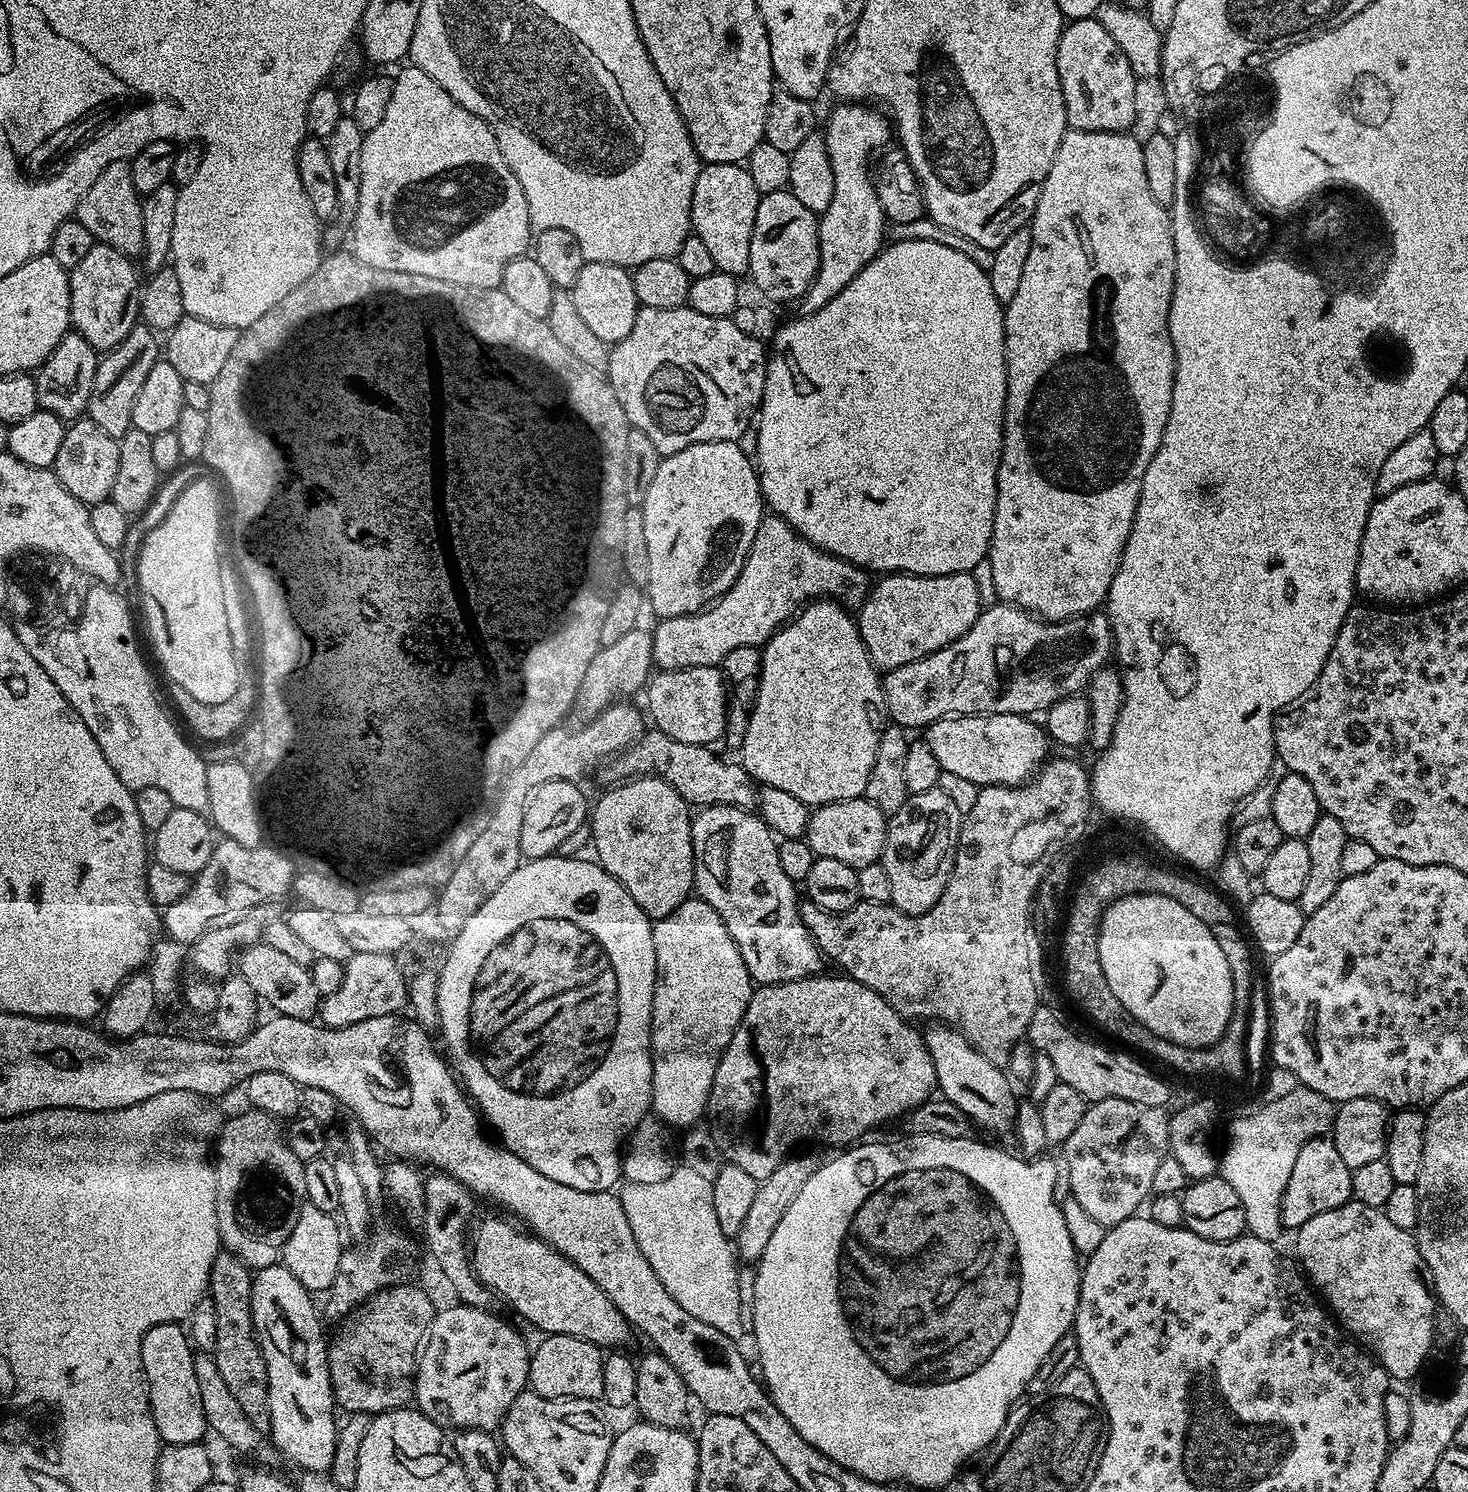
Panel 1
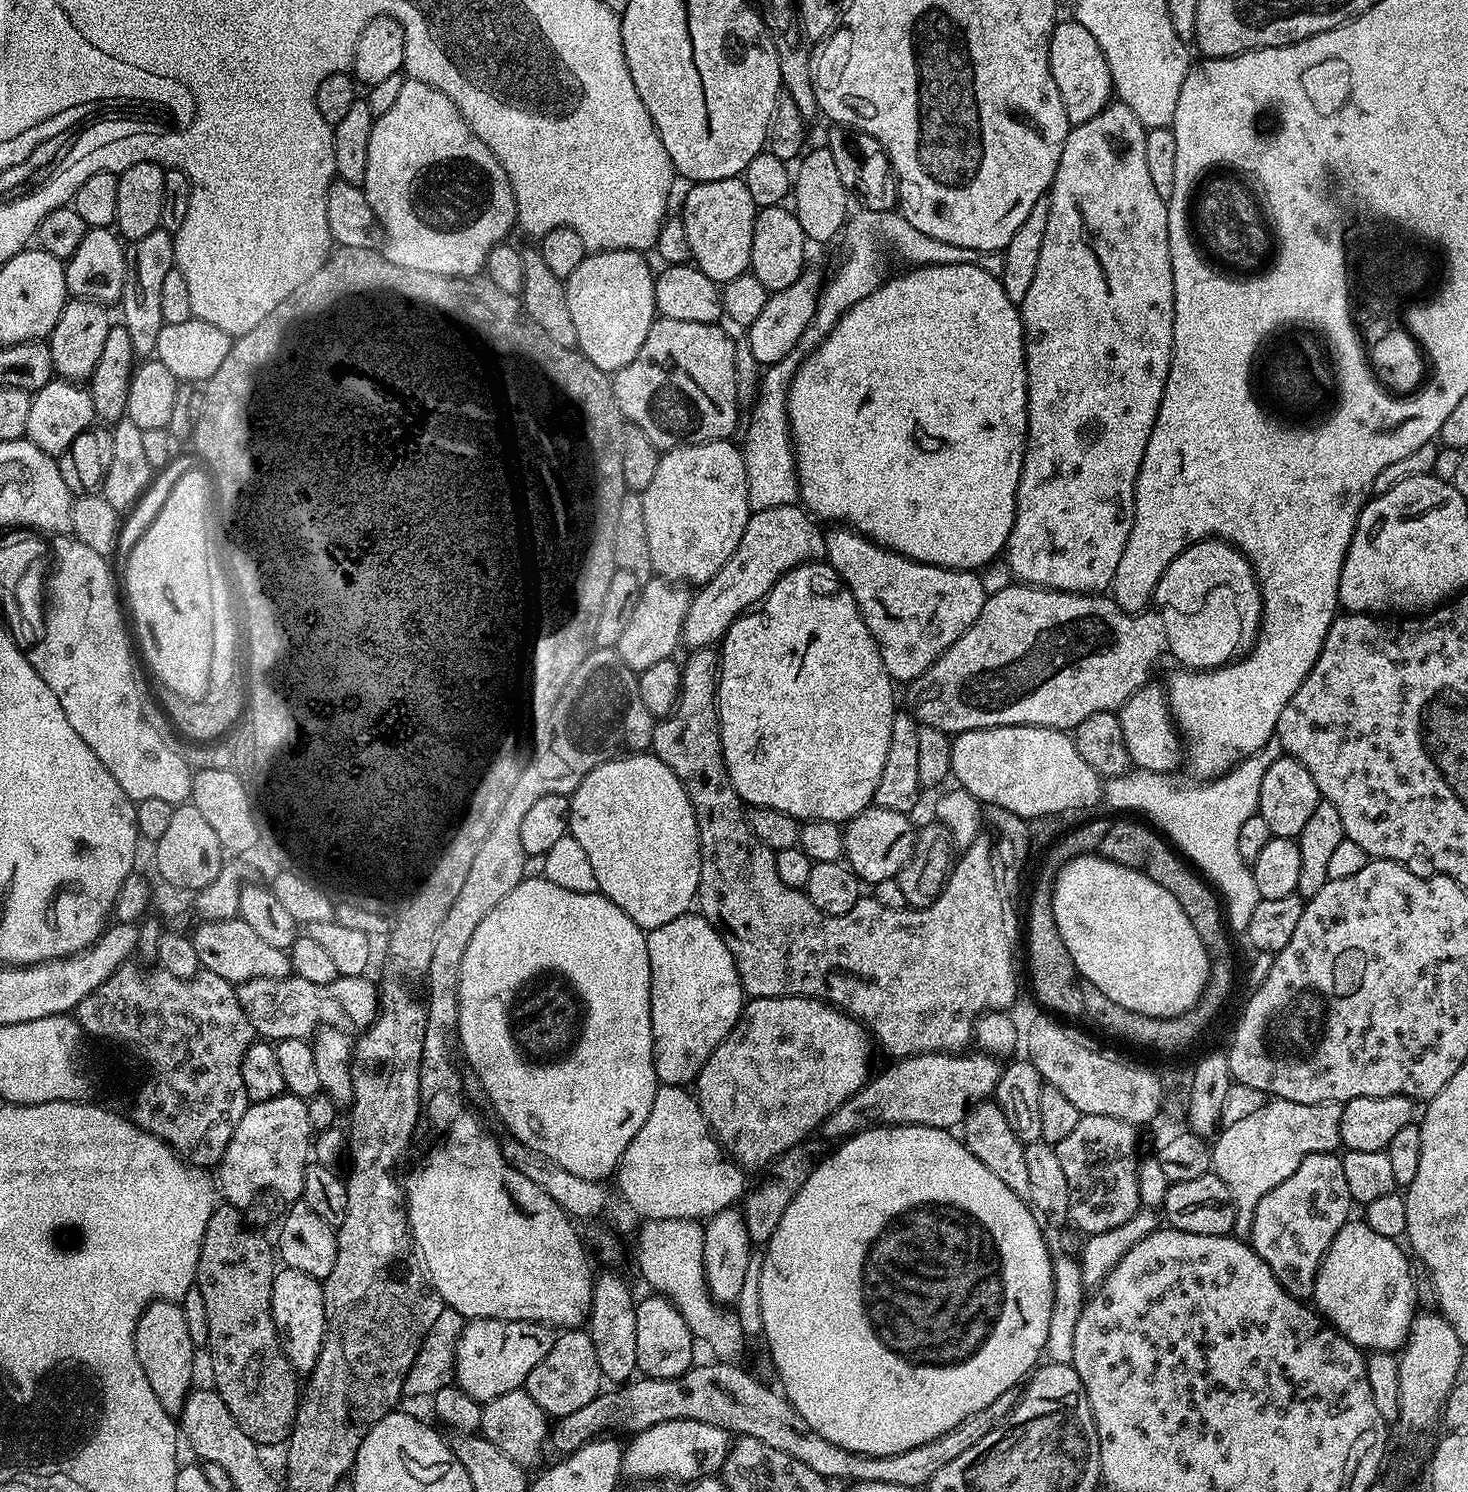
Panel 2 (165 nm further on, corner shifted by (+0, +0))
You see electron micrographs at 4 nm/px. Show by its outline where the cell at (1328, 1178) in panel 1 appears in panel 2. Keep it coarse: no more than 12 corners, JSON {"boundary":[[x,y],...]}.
{"boundary":[[1311,1152],[1258,1202],[1252,1249],[1308,1298],[1354,1208],[1342,1159]]}

